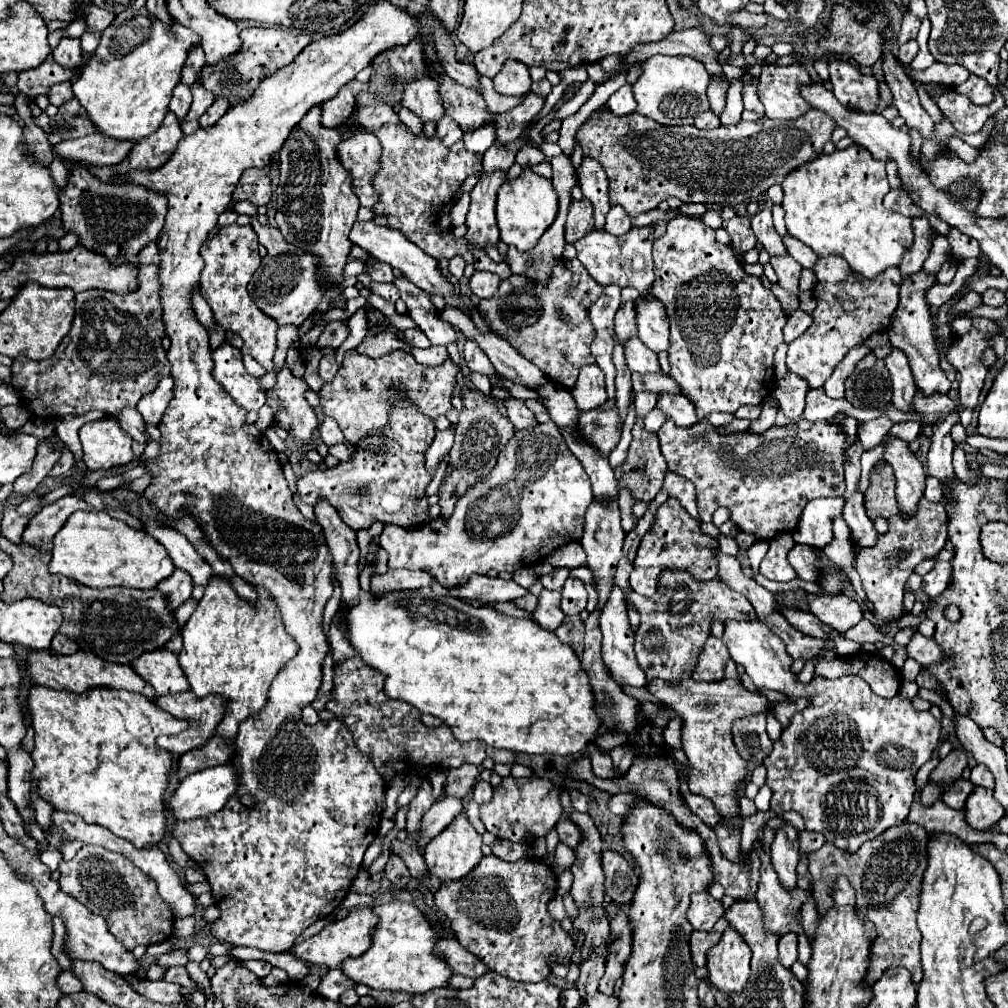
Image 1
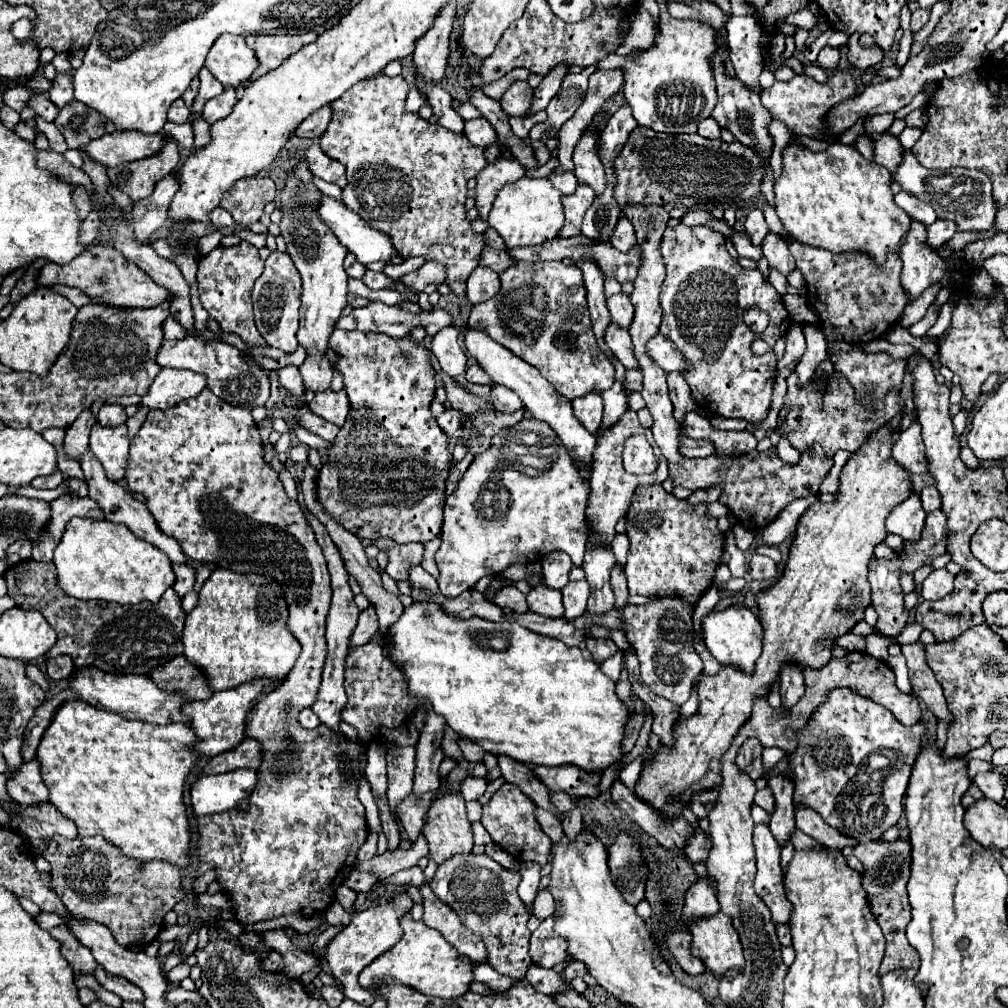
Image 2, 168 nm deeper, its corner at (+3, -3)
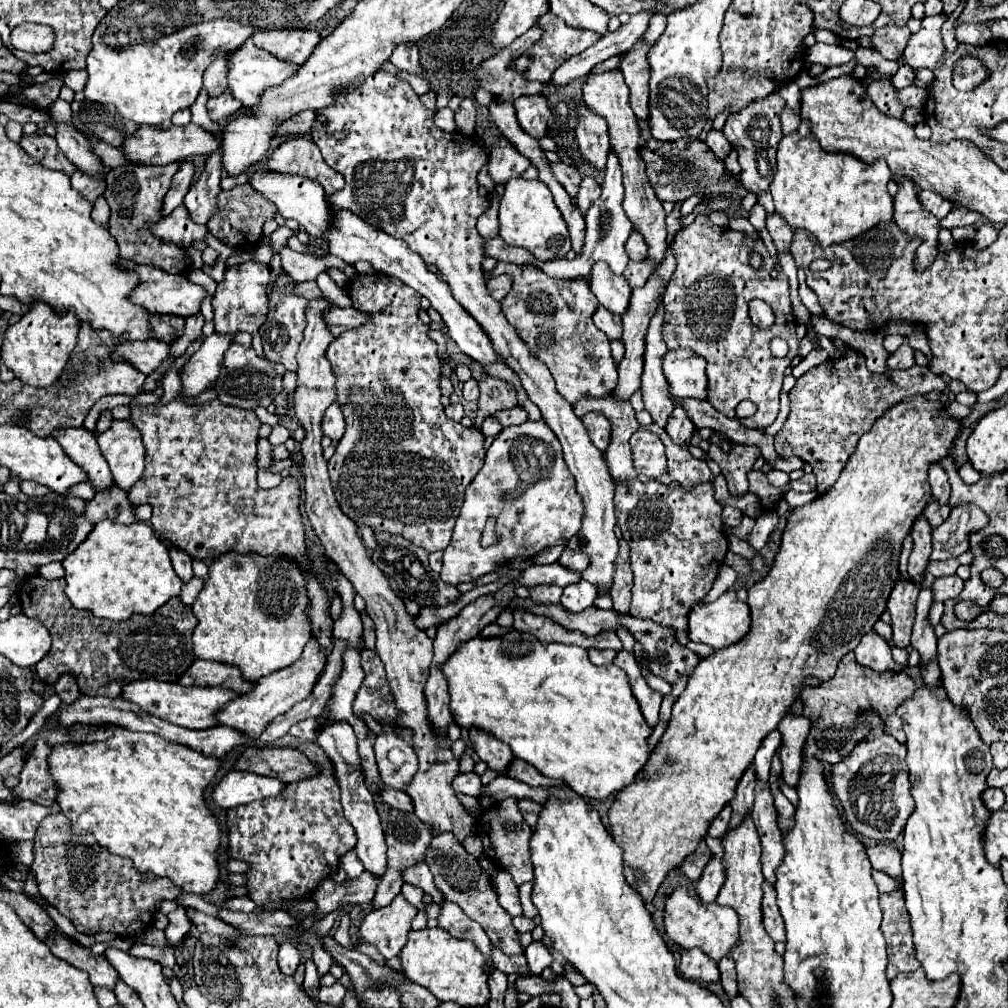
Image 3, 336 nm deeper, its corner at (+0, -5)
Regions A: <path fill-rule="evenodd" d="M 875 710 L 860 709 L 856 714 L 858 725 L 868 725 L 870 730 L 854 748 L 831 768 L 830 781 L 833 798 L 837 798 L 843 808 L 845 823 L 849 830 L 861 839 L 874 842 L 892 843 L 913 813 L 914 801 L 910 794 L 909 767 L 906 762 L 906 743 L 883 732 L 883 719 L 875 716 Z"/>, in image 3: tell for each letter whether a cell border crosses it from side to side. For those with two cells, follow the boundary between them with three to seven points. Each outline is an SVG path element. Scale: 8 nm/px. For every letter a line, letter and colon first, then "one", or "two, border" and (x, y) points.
A: one

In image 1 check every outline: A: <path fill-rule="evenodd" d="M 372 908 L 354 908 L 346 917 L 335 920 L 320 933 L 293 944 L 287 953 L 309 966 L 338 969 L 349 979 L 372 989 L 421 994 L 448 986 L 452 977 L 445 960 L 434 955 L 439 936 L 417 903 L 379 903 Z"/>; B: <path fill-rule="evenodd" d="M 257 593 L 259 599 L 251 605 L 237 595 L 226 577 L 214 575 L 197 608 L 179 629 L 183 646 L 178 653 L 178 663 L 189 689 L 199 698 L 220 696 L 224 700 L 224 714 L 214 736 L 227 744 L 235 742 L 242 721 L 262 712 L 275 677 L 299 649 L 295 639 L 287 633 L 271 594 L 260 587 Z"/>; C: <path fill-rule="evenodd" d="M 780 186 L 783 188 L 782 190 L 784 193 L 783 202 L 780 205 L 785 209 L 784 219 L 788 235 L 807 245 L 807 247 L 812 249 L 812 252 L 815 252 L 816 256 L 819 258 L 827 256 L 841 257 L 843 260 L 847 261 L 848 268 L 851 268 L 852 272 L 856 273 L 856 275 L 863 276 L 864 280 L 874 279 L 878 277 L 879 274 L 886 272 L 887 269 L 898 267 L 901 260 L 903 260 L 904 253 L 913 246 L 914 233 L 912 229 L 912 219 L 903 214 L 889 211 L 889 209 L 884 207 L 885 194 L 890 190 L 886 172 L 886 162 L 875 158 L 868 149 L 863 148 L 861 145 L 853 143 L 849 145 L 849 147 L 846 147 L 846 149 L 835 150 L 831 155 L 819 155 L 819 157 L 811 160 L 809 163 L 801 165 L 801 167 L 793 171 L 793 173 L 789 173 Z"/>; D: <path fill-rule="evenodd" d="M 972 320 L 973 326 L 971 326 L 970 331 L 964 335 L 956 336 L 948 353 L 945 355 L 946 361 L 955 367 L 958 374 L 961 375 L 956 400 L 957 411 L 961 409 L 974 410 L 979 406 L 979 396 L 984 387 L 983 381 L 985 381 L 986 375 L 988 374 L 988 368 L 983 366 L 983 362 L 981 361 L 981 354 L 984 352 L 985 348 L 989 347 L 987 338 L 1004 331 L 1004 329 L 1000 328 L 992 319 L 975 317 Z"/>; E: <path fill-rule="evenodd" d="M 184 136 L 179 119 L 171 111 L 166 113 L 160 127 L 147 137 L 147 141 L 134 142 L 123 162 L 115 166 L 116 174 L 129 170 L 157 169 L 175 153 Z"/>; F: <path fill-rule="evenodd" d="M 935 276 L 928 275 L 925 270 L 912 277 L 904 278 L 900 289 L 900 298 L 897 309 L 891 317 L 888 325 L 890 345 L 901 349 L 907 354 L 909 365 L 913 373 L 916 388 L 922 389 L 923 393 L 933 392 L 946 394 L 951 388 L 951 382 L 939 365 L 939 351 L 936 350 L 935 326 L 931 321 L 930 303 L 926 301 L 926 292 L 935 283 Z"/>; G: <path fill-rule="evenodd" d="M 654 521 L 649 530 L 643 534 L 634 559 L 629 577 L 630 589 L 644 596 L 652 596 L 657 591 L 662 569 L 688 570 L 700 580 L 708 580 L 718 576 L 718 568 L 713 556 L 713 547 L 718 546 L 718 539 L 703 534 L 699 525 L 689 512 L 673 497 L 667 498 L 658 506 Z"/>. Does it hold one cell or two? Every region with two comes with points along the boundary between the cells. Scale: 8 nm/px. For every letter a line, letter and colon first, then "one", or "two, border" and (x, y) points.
A: two, border (372, 908), (376, 919), (370, 931), (368, 947), (357, 956), (345, 958), (338, 968)
B: one
C: one
D: one
E: one
F: one
G: one

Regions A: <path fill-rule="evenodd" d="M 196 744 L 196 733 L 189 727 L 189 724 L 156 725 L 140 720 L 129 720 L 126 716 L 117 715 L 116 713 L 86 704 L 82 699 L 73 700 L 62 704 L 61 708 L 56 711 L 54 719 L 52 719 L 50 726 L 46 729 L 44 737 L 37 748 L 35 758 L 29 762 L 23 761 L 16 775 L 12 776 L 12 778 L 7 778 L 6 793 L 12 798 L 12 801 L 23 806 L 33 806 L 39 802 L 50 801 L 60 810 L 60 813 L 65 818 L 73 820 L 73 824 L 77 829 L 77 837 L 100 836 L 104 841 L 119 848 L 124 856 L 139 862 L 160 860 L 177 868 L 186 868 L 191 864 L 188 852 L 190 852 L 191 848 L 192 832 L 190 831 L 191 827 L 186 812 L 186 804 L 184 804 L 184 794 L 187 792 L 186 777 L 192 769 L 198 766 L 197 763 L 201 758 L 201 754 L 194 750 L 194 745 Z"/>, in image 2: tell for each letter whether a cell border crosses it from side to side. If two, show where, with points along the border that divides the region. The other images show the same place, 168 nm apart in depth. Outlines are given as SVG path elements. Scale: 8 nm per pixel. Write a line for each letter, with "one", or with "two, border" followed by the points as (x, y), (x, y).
A: two, border (35, 756), (39, 762), (40, 779), (48, 790), (49, 800)

